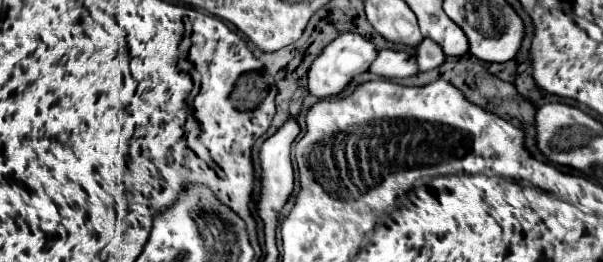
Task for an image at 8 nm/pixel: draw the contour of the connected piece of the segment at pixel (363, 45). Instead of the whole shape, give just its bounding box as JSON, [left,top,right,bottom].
[307,33,375,97]

